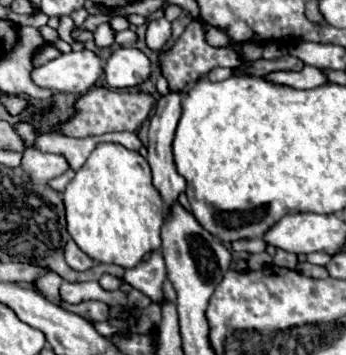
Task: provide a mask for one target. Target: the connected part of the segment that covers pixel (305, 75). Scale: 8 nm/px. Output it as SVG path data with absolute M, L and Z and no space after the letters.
M305 66L303 72L275 72L275 76L267 76L267 80L287 84L291 88L315 88L327 82L323 72L315 66Z

